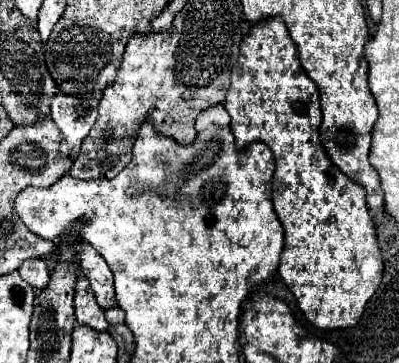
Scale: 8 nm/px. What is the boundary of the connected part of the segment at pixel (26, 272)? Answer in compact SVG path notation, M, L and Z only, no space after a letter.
M33 258L33 260L25 260L23 266L19 268L21 278L31 284L33 288L45 288L45 284L49 282L49 268L45 264L45 260L41 258Z

